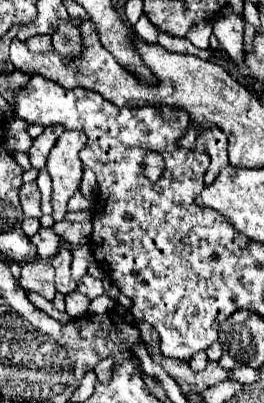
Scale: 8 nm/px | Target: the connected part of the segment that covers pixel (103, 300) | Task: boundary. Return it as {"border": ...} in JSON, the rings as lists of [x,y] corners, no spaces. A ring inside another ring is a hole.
{"border":[[[106,294],[104,296],[100,296],[100,298],[96,298],[96,300],[92,300],[90,302],[90,310],[88,312],[92,312],[92,314],[104,314],[104,312],[110,312],[112,308],[114,308],[114,300],[110,300]]]}

